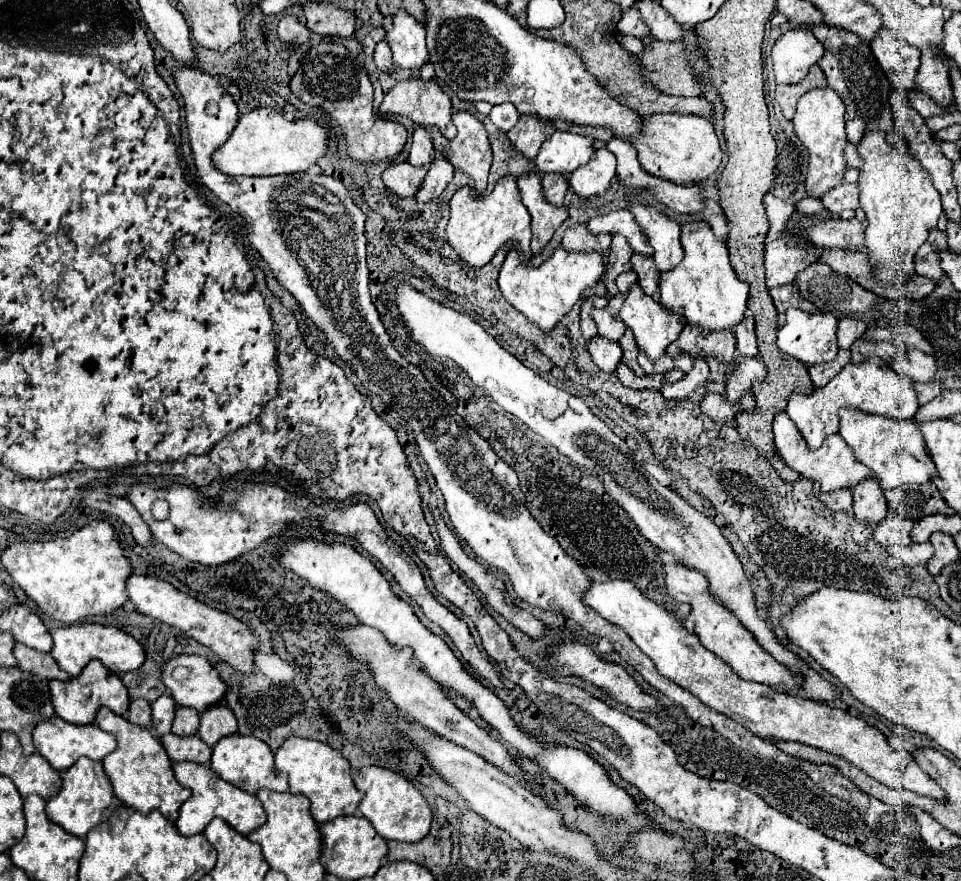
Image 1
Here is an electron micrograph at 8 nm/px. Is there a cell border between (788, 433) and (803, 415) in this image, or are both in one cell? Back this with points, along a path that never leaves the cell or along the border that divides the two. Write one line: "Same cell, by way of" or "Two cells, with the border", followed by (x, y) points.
Two cells, with the border (785, 412), (796, 424), (810, 449), (819, 449), (824, 444), (824, 441), (830, 438), (830, 435), (839, 434)

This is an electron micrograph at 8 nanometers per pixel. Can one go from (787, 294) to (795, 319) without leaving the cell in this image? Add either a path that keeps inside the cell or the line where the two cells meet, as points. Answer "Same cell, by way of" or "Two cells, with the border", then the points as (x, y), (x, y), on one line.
Two cells, with the border (779, 328), (786, 324), (785, 314), (788, 309), (796, 308), (809, 314), (819, 312)

